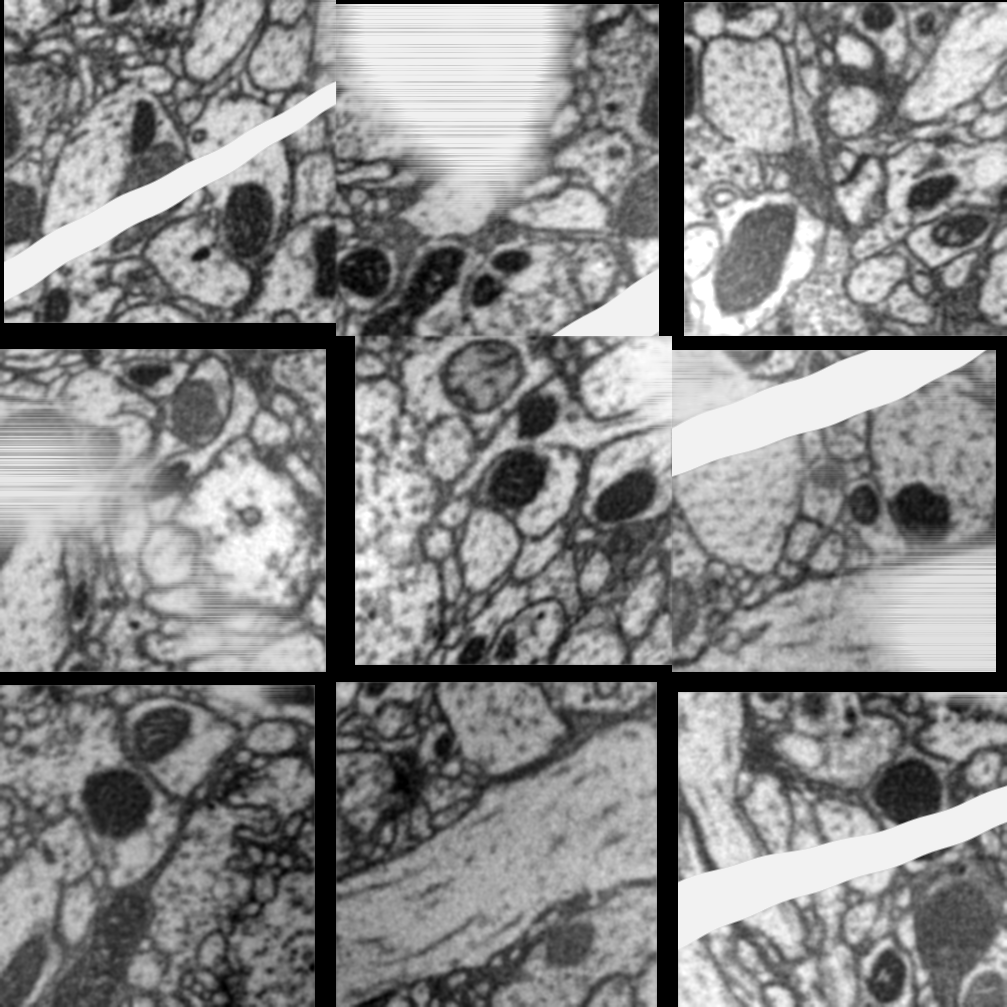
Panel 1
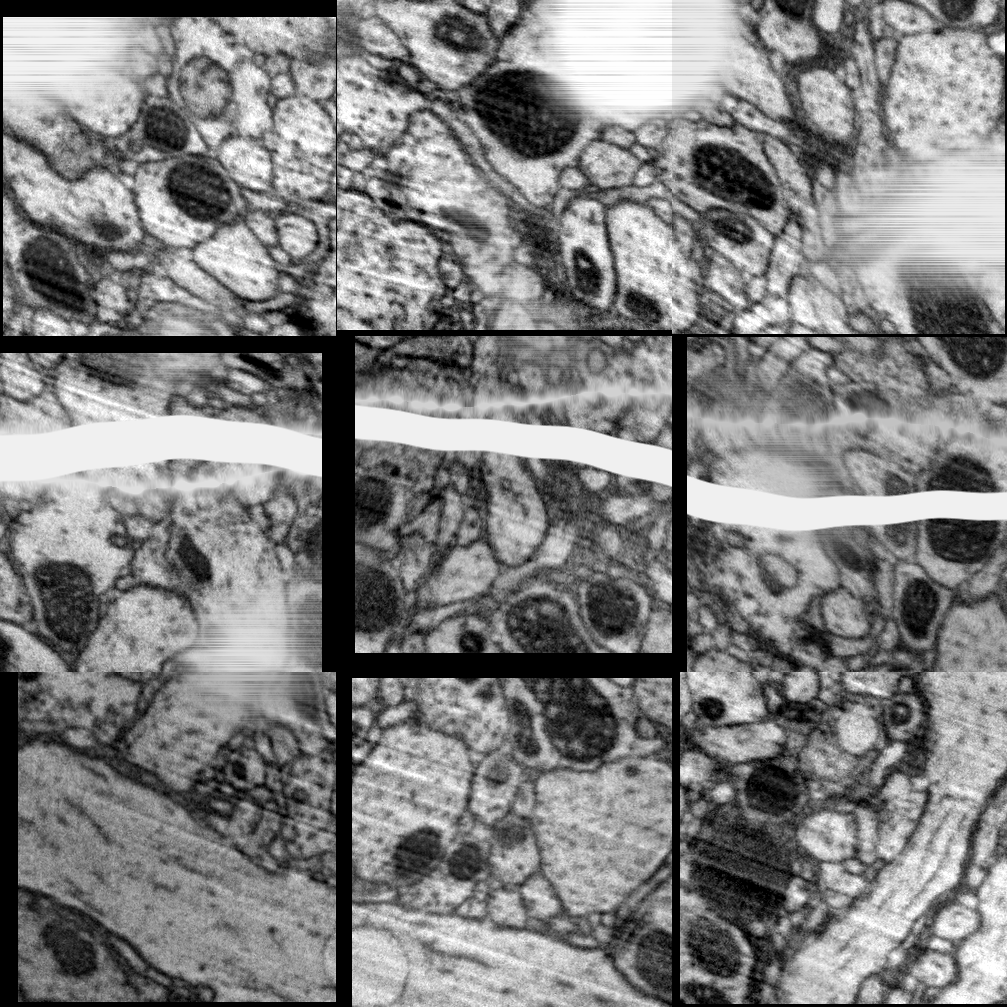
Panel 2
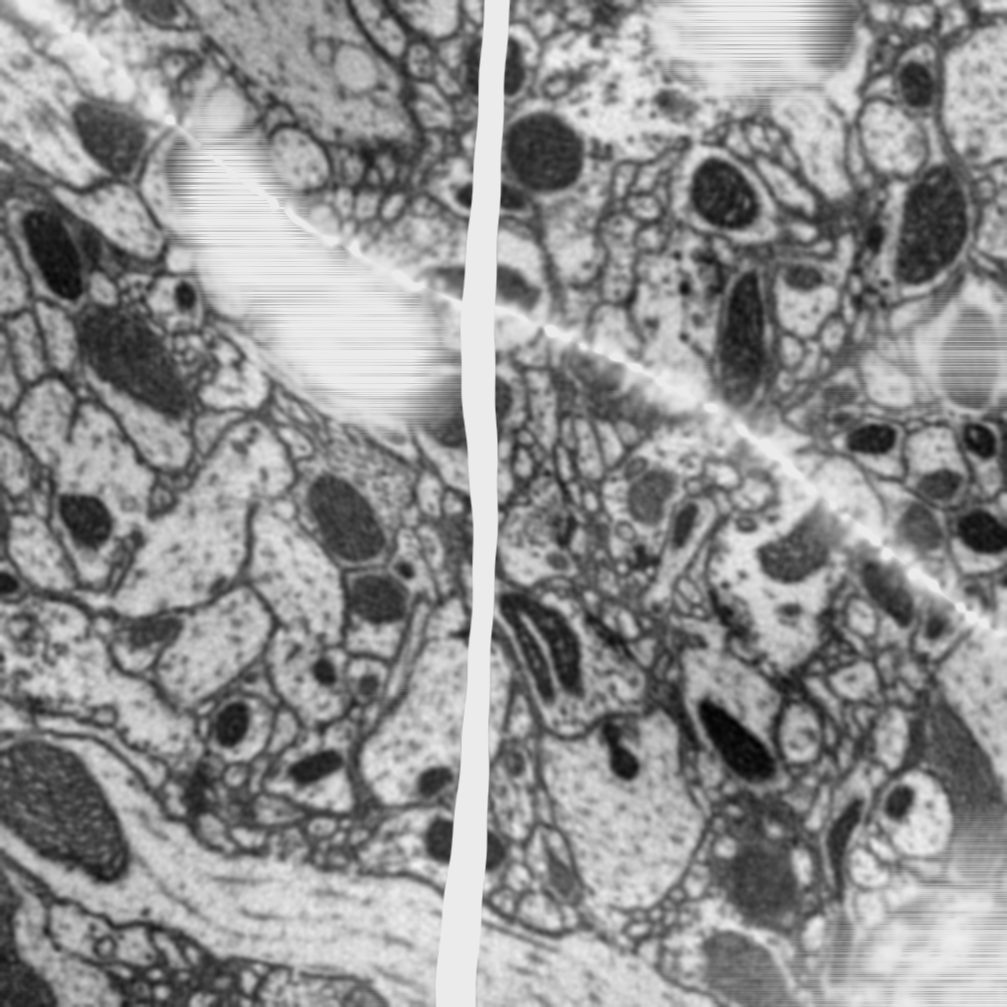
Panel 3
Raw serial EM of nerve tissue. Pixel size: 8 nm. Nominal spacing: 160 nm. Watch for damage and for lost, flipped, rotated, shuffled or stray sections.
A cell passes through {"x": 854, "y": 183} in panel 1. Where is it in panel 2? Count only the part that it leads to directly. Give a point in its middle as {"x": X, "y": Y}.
{"x": 824, "y": 201}

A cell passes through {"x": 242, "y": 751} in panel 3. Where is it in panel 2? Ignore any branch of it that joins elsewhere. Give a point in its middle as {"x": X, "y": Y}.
{"x": 245, "y": 769}

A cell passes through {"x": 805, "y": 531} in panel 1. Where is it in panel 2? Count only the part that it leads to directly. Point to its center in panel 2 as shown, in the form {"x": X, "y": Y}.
{"x": 538, "y": 899}

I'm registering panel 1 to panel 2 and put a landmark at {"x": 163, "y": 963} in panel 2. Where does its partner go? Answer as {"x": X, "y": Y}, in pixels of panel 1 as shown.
{"x": 494, "y": 950}

